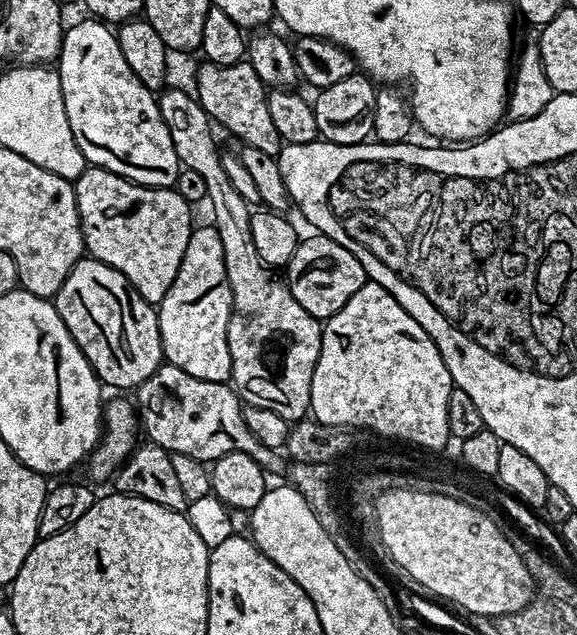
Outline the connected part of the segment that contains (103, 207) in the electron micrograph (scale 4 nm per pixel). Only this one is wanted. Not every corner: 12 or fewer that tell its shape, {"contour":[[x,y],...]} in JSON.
{"contour":[[108,168],[73,183],[86,251],[159,305],[188,197]]}

